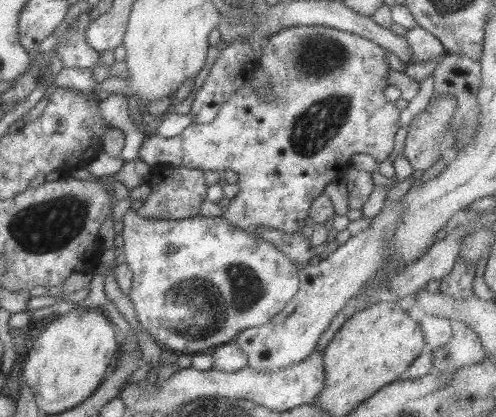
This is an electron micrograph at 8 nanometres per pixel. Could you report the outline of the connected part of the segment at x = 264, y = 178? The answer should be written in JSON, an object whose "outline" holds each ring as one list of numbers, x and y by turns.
{"outline":[[291,26,279,30,279,33,272,35,265,42,260,50,257,61,257,68,263,68,270,75,270,86,272,87,272,99,262,101,256,94,254,87,247,79,244,86,235,92,234,97,227,100,219,110,218,116,211,123,198,124,192,122,179,135,175,137,161,137,158,133,152,136,146,136,139,149,139,160,148,163,152,167,157,165,184,165,189,169,201,169,205,171,220,172,224,170,233,170,239,174,238,185,239,193,231,199,231,204,223,208,223,217,234,226,247,230,249,233,256,231,258,227,269,226,275,229,283,230,285,233,301,232,305,224,305,218,309,215,312,199,315,199,324,188,333,181,341,180,348,171,351,170,350,159,356,153,367,153,373,156,378,163,387,159,395,147,395,134,399,129,400,110,395,106,395,101,388,100,385,97,384,89,388,85,388,69,391,68,385,58,385,49,379,47,377,43,371,42,365,37,360,37,353,33,333,29,325,26]]}

